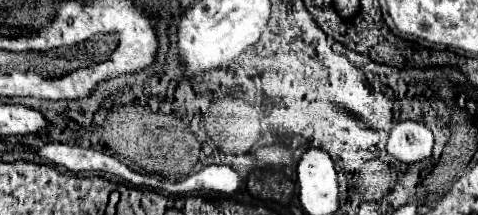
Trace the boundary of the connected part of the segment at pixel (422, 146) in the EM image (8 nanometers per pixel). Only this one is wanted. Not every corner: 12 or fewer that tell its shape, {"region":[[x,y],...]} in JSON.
{"region":[[403,121],[391,129],[387,153],[409,165],[431,157],[433,133]]}

